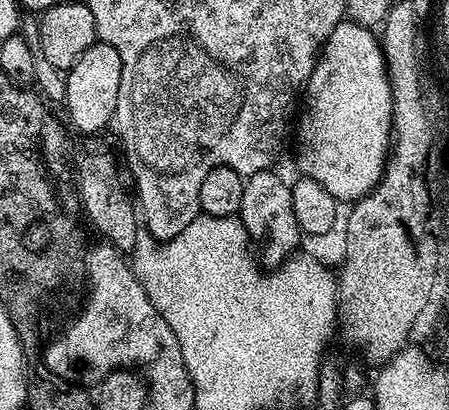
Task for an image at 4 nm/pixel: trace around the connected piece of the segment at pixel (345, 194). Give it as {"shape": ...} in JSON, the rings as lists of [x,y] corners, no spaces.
{"shape":[[[350,18],[344,19],[329,34],[329,38],[324,42],[320,51],[319,58],[315,62],[315,69],[311,72],[311,77],[307,79],[305,93],[307,97],[302,97],[301,108],[303,104],[303,113],[298,113],[297,124],[299,120],[299,168],[304,177],[321,182],[329,194],[335,196],[336,201],[356,202],[362,199],[368,192],[373,191],[375,185],[382,178],[383,167],[387,162],[389,149],[392,145],[391,129],[391,111],[393,110],[393,94],[391,93],[390,78],[387,75],[387,66],[383,56],[383,46],[380,44],[380,37],[372,29],[362,28],[360,24],[354,24]]]}

